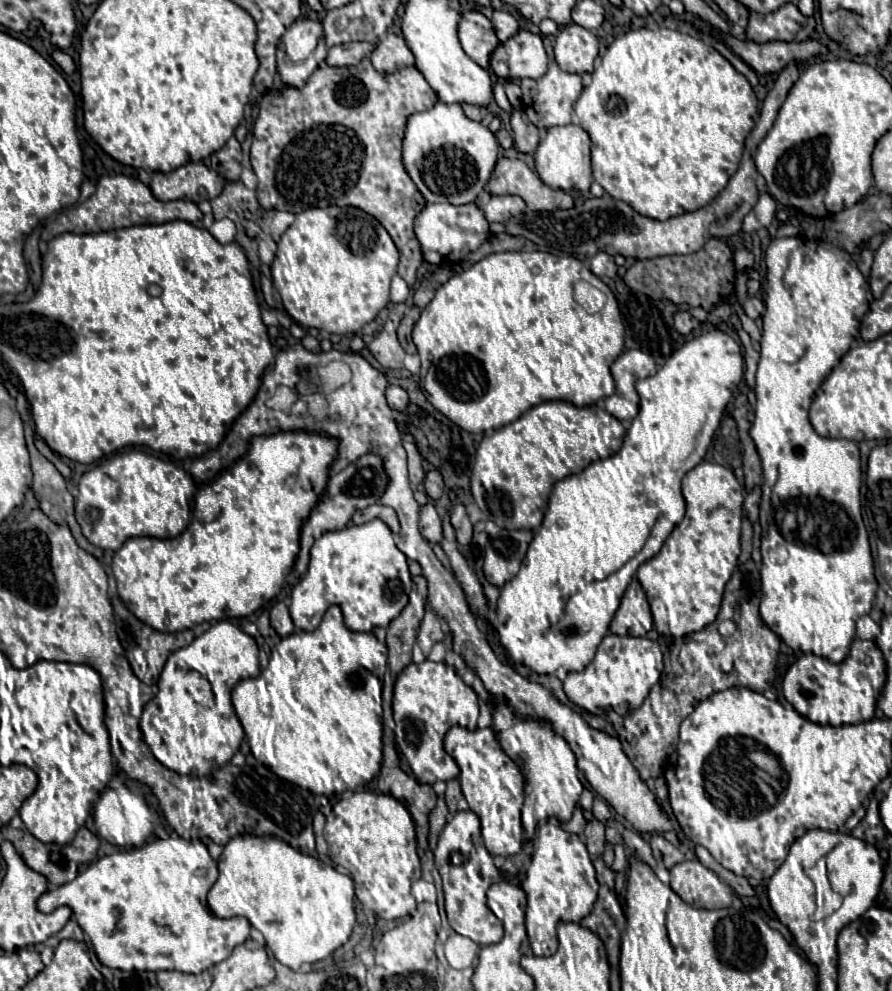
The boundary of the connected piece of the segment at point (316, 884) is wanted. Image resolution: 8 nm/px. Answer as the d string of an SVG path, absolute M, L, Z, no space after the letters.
M239 834L231 838L223 846L217 868L219 878L207 894L209 910L217 918L245 916L251 922L251 926L255 926L265 936L267 948L275 954L275 958L281 964L299 970L301 964L313 964L317 960L323 960L349 940L351 930L355 926L355 892L349 874L339 872L333 866L321 866L321 862L315 856L303 854L299 848L289 846L285 840L277 836L255 834Z

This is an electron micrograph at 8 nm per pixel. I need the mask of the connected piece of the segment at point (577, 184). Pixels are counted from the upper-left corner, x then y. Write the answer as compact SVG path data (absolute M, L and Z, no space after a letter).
M567 124L567 126L553 126L547 130L547 136L541 140L537 152L535 152L535 168L539 178L551 186L551 188L561 188L561 190L579 190L579 192L589 192L589 186L593 184L591 176L591 164L589 164L589 134L577 126L577 124Z

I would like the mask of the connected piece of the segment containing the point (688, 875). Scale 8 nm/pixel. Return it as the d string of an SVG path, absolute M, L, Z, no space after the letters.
M699 860L681 862L671 868L671 888L695 908L727 908L733 900L733 890L719 876L705 868Z

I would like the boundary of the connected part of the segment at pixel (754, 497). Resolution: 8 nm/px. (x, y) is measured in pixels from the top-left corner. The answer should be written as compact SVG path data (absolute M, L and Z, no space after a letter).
M755 486L751 492L745 496L745 510L749 514L749 520L755 522L759 516L759 502L761 502L761 486Z

